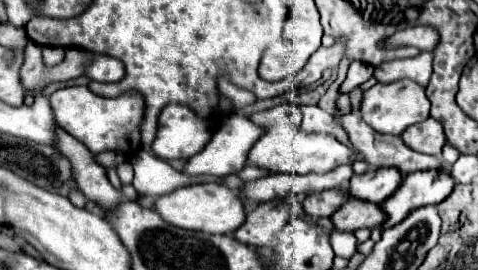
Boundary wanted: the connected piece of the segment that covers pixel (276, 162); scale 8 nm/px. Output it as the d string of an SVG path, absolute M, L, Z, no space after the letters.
M279 104L269 110L257 112L251 116L251 120L259 126L265 126L265 134L255 142L255 146L249 152L249 164L255 164L259 168L265 168L269 172L291 172L291 174L325 174L331 172L337 166L353 164L357 160L363 160L359 152L353 152L349 146L341 144L333 136L323 134L305 134L299 124L289 122L289 116L295 116L295 104Z

